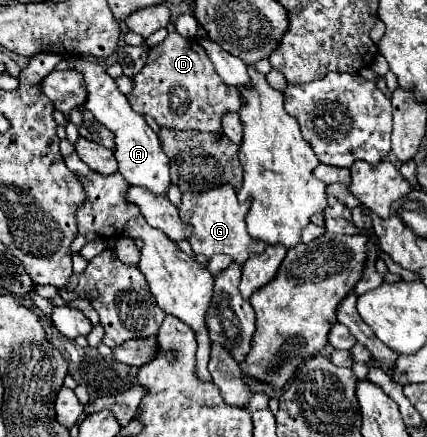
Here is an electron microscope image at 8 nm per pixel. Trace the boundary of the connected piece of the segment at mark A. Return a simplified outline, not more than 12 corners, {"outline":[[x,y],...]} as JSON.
{"outline":[[72,56],[84,106],[116,136],[128,184],[166,194],[170,160],[156,132],[98,62]]}

